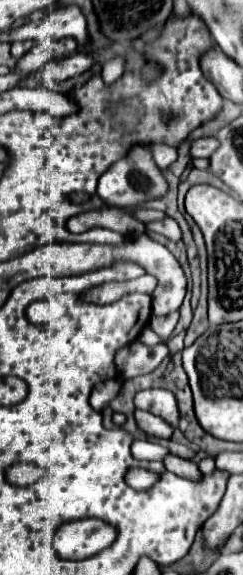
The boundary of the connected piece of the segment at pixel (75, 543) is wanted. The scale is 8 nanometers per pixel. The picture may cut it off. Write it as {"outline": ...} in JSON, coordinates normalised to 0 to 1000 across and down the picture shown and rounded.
{"outline":[[[325,903],[235,920],[218,951],[251,972],[358,972],[440,955],[481,937],[465,913],[416,903]]]}

